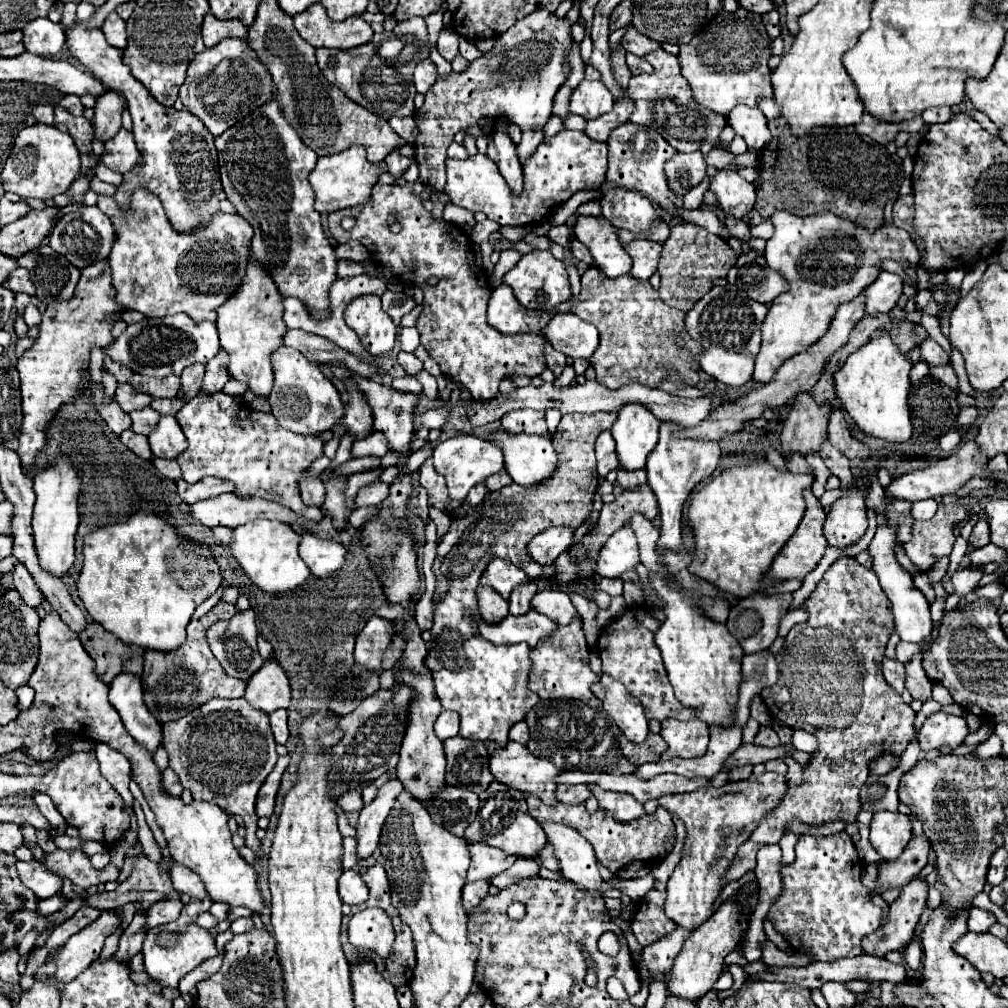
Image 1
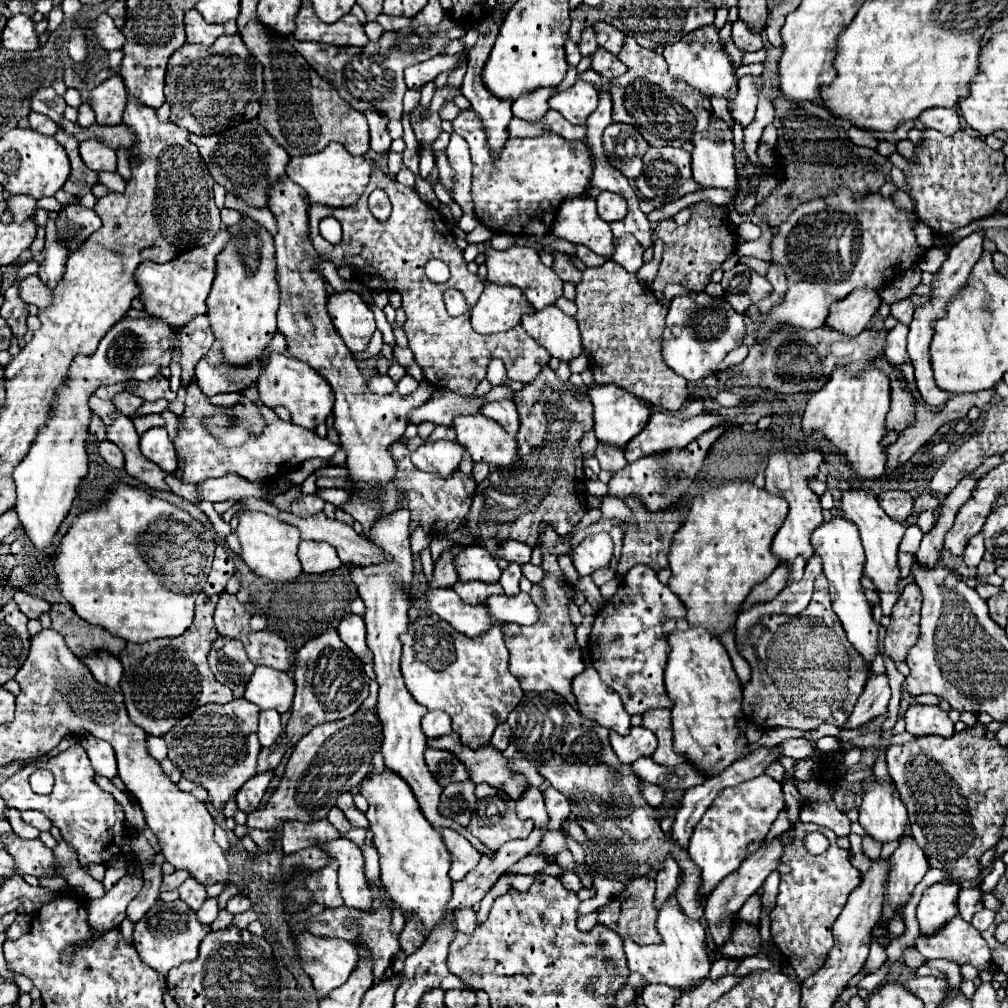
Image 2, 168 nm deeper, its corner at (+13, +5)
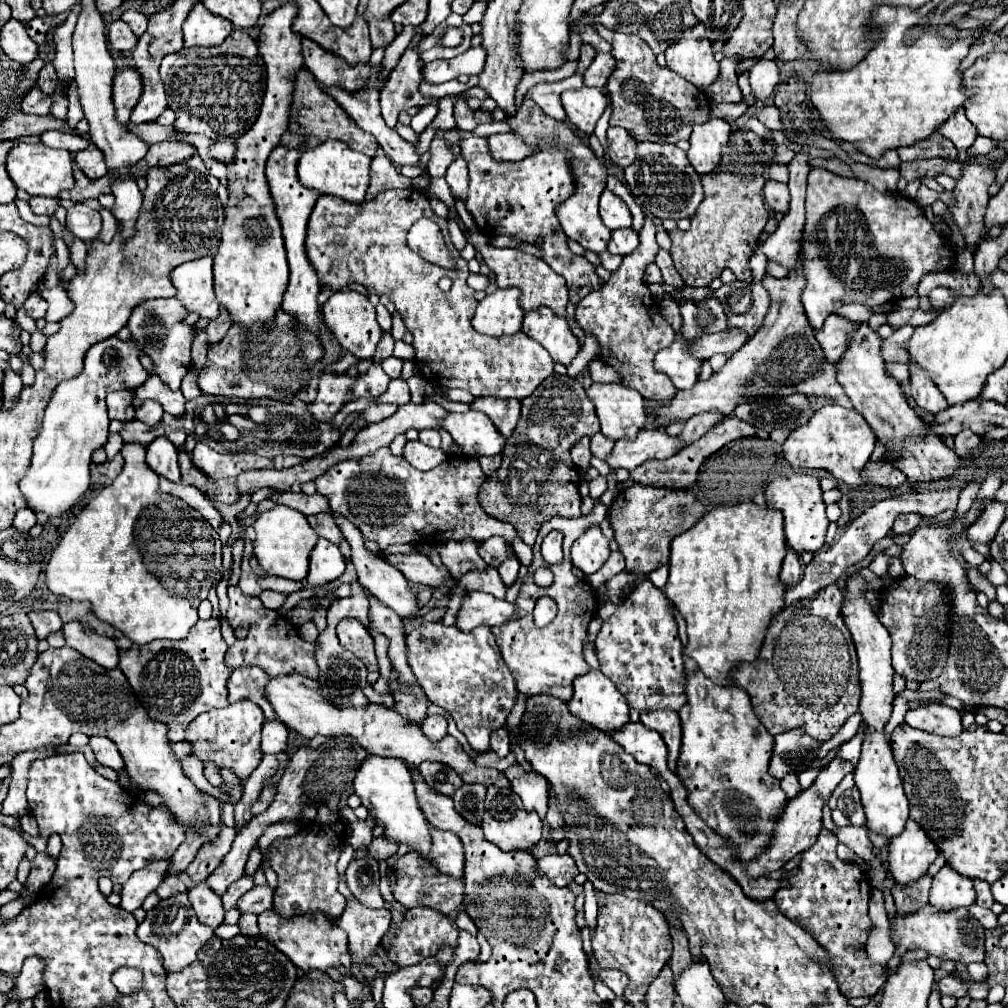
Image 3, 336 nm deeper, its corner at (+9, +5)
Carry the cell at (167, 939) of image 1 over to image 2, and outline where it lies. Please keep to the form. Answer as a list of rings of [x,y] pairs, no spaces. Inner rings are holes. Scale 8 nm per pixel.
[[[158,900],[146,916],[134,924],[134,948],[138,950],[138,956],[144,964],[152,966],[162,976],[168,976],[168,972],[182,962],[192,962],[198,958],[198,946],[202,938],[210,932],[210,926],[200,924],[196,920],[194,910],[188,908],[182,900],[176,902],[162,902]]]

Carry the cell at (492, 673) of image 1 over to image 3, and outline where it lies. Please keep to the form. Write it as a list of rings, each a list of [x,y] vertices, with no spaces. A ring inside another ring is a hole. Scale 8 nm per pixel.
[[[422,622],[406,636],[408,664],[428,700],[450,714],[458,730],[476,752],[490,748],[490,732],[504,726],[518,694],[514,678],[504,664],[488,626],[468,634],[442,622]]]

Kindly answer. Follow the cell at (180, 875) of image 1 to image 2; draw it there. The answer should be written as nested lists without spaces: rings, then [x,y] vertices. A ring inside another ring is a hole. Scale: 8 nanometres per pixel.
[[[194,878],[184,880],[184,882],[178,886],[178,894],[180,894],[180,898],[182,898],[192,910],[200,908],[200,904],[206,900],[206,888],[204,888],[200,882],[196,882]]]

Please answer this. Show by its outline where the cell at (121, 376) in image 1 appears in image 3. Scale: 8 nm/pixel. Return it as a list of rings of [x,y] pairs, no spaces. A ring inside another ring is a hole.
[[[120,390],[120,392],[110,392],[106,396],[106,402],[108,402],[108,414],[110,414],[110,420],[122,420],[122,422],[128,422],[134,418],[134,408],[132,408],[132,394],[134,392],[128,392],[128,390]]]

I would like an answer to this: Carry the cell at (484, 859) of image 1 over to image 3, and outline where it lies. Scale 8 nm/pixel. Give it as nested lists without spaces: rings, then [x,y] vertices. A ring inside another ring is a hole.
[[[430,828],[432,846],[428,852],[430,862],[448,876],[462,876],[464,872],[464,848],[462,842],[452,834],[444,830]]]

